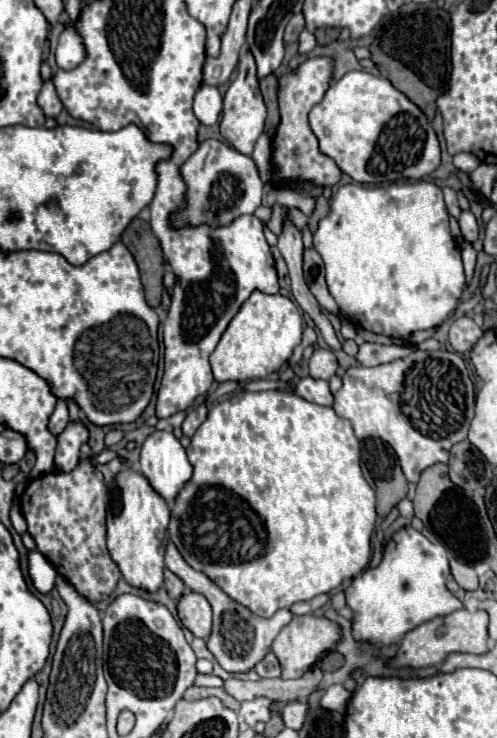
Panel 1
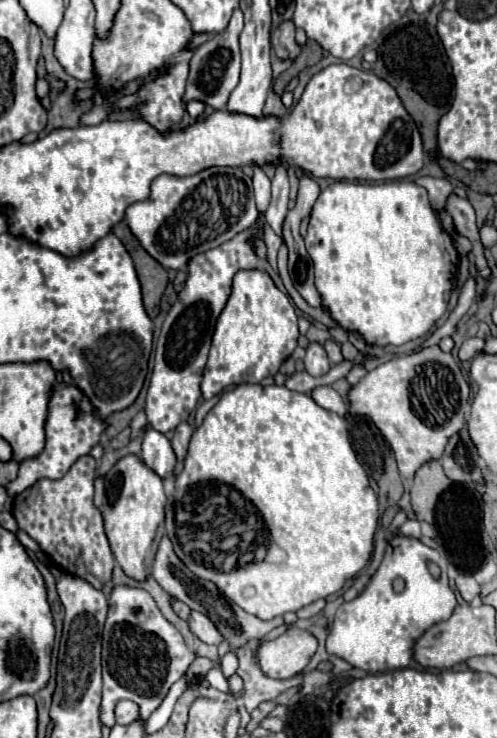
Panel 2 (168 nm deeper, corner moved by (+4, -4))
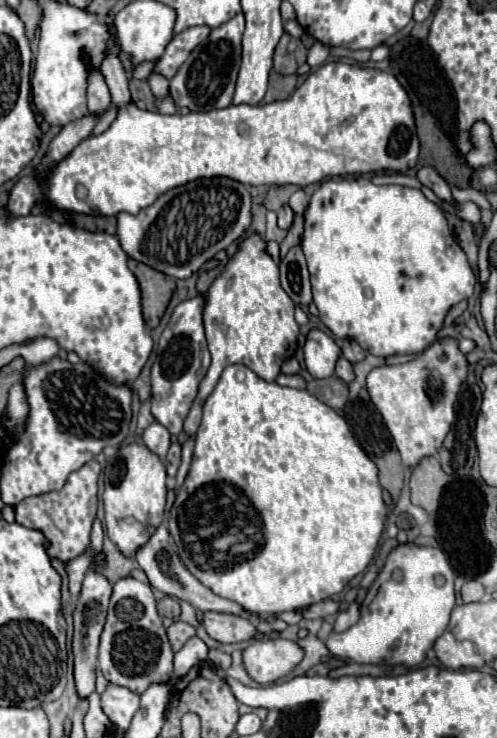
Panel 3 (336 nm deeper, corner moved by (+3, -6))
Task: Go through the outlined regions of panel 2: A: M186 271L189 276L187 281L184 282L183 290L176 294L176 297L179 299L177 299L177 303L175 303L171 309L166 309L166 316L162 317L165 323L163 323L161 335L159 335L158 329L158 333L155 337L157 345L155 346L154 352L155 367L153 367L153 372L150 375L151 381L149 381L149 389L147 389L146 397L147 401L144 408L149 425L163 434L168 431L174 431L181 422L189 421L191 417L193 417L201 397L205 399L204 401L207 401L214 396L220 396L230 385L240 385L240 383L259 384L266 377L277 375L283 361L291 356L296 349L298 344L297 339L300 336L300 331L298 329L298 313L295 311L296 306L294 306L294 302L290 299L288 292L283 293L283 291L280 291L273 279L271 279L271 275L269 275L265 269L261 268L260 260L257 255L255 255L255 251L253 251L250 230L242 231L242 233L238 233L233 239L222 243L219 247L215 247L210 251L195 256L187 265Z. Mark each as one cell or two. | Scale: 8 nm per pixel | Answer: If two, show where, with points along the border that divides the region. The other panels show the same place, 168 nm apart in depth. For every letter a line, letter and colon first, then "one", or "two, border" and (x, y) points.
A: two, border (260, 267), (240, 268), (232, 277), (230, 292), (214, 322), (199, 385), (202, 396)

